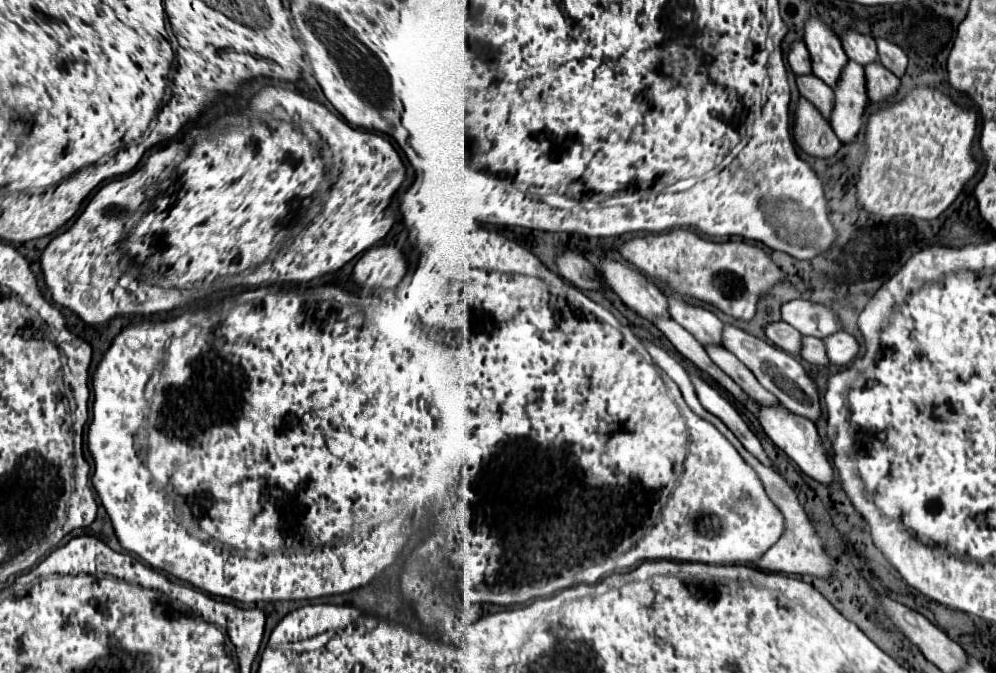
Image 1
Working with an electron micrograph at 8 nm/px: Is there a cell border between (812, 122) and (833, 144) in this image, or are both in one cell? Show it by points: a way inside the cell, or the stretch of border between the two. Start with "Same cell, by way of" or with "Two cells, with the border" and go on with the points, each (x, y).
Same cell, by way of (827, 130)

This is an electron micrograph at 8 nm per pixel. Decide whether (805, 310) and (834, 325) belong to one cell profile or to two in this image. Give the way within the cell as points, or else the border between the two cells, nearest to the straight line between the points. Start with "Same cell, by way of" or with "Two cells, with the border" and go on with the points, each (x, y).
Same cell, by way of (829, 322)

